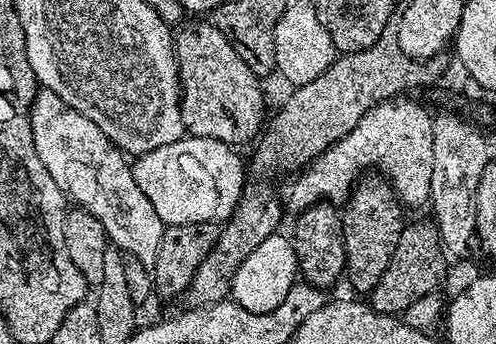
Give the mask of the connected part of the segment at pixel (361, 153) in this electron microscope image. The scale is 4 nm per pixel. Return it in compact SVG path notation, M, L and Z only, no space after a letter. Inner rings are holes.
M392 99L381 101L373 106L362 117L353 131L349 131L340 141L333 143L320 157L316 157L306 169L294 178L291 185L292 214L300 213L303 209L316 205L317 202L343 203L346 202L357 178L372 165L385 178L388 185L394 190L396 198L404 206L428 204L431 195L431 171L433 169L433 129L432 114L427 114L419 105L407 101L411 99Z

